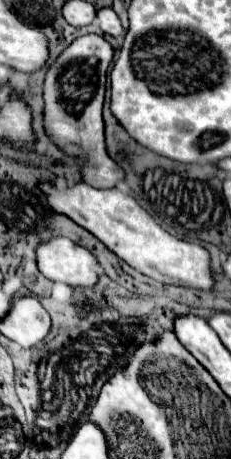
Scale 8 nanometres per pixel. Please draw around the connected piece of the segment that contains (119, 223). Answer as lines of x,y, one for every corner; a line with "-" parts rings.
41,183
41,189
47,193
49,207
53,207
53,211
69,215
77,225
97,235
97,239
101,239
115,255
125,259
143,275
165,285
191,287
199,291
215,289
215,273
209,251
197,243
187,243
165,231
133,197
121,193
119,189
95,189
87,183
77,183
65,191

